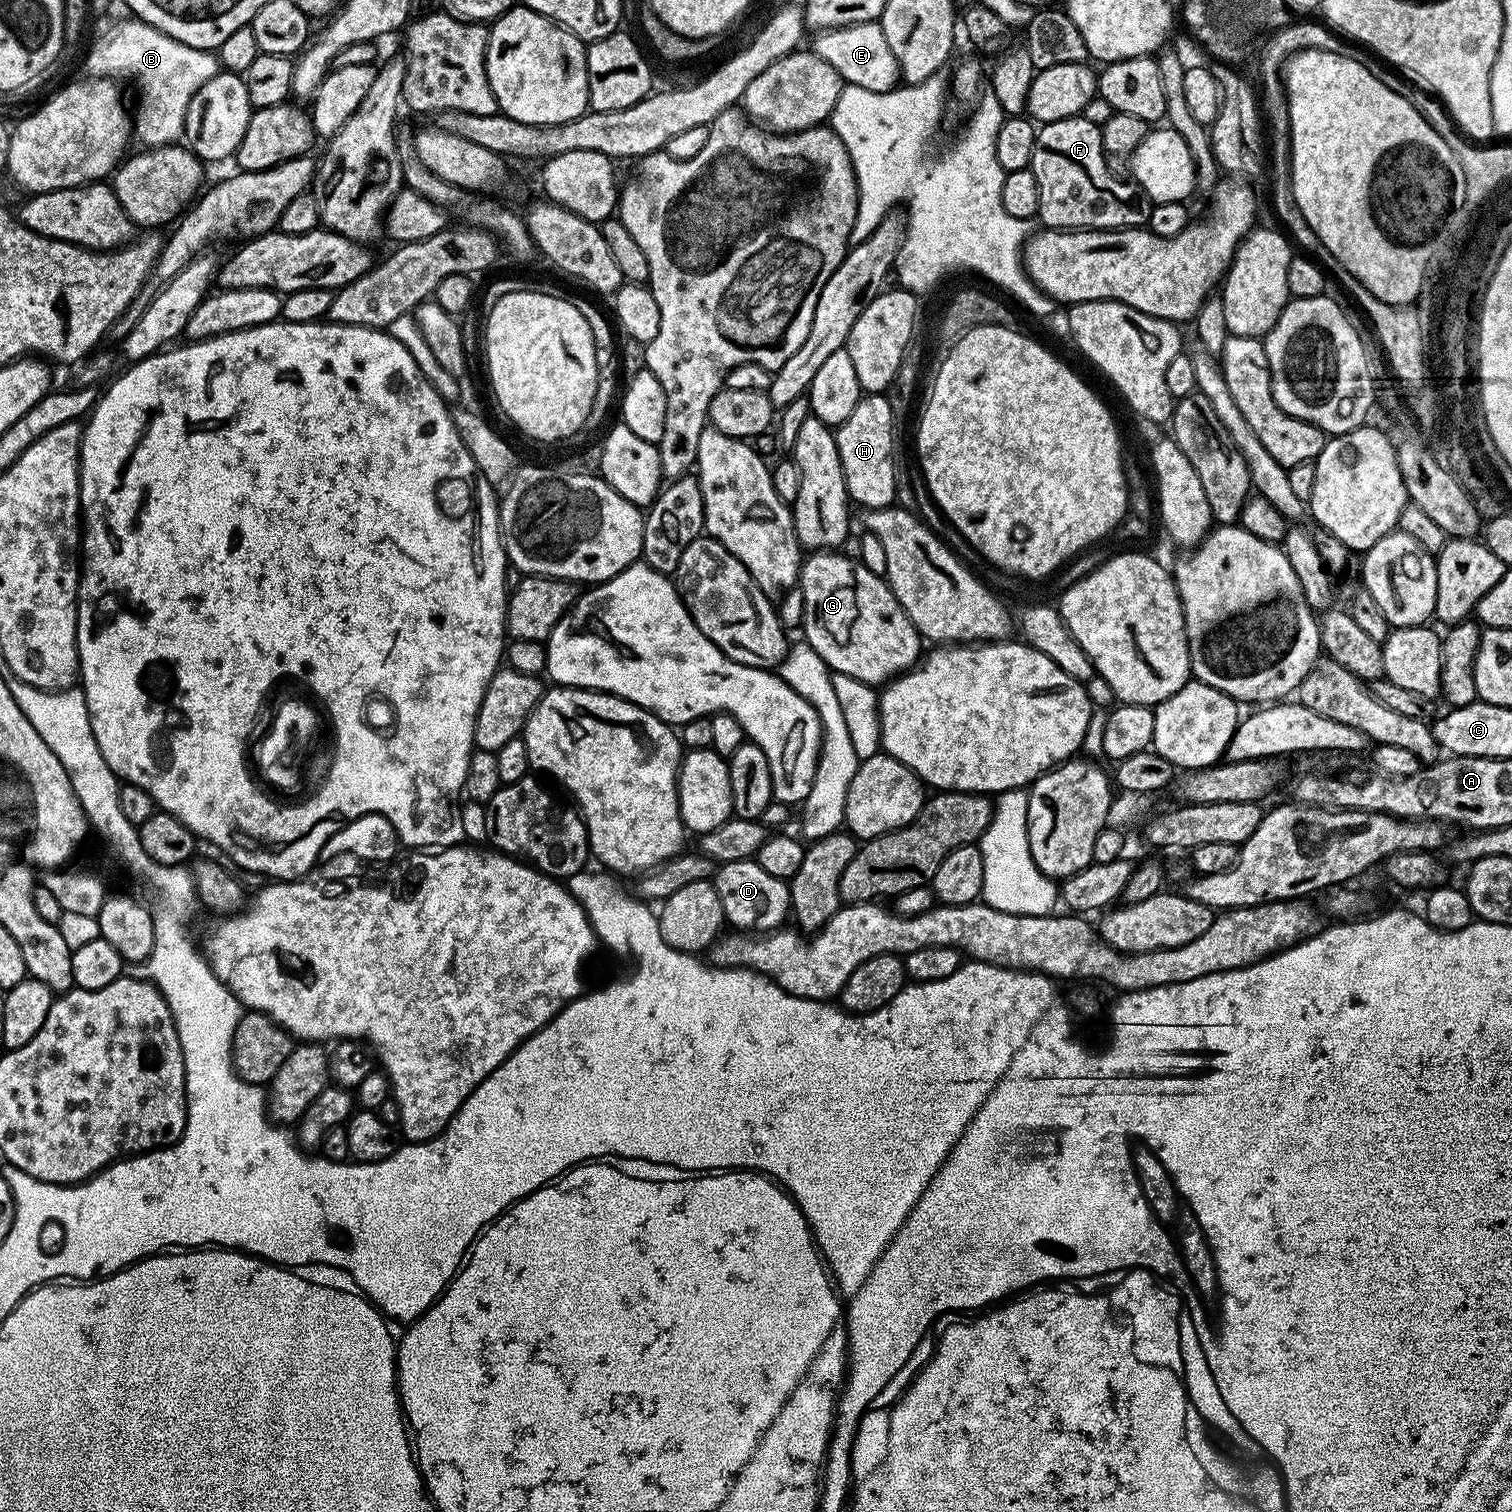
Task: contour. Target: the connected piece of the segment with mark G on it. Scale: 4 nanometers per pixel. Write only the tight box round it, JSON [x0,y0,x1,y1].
[798,550,910,686]

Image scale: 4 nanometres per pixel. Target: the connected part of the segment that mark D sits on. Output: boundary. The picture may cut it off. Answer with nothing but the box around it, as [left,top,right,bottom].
[714,859,791,934]

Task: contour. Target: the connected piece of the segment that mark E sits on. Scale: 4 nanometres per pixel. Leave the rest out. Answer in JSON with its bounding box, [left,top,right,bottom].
[811,23,901,92]

